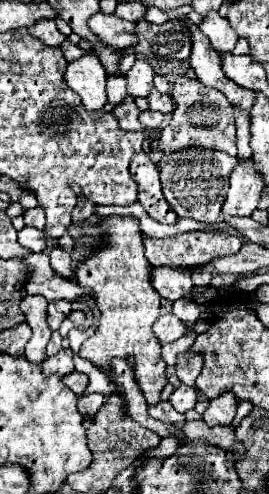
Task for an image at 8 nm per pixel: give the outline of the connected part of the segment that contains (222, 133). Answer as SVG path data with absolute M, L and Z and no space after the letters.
M178 76L174 80L170 94L176 102L176 110L170 124L162 130L160 138L162 154L182 152L186 148L208 148L208 150L224 150L230 156L236 156L234 110L218 90L206 88L204 84L200 84L200 80L188 80L186 76Z

